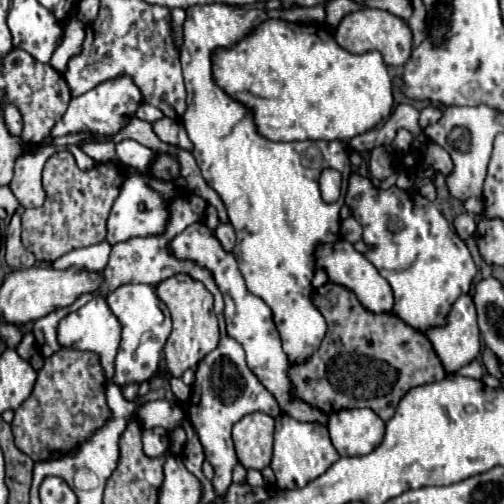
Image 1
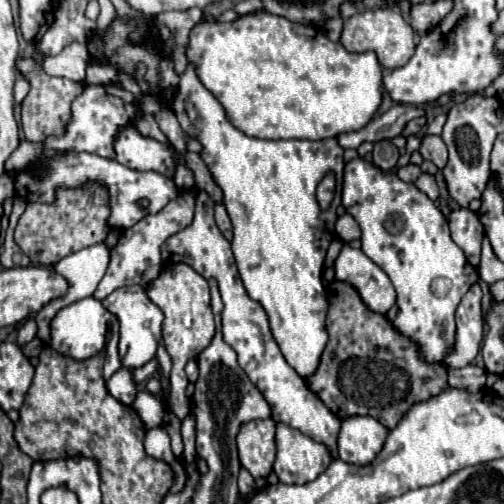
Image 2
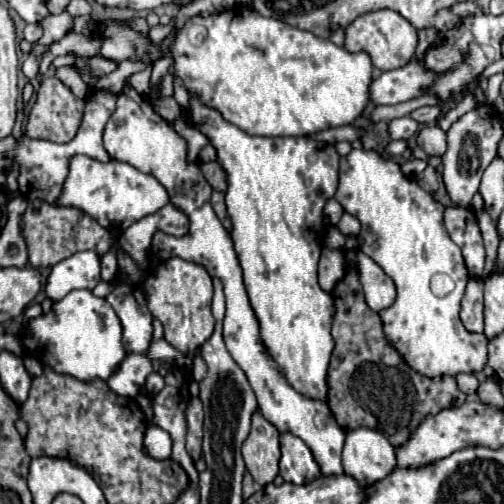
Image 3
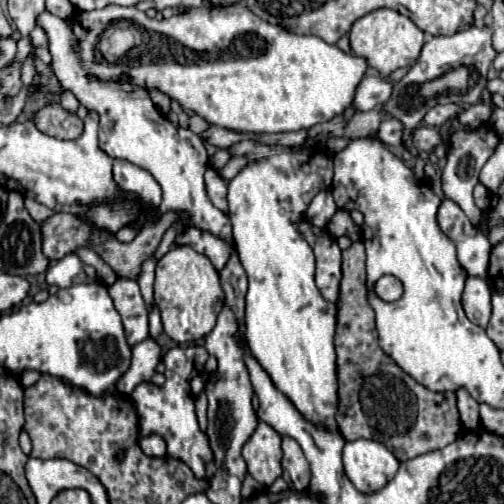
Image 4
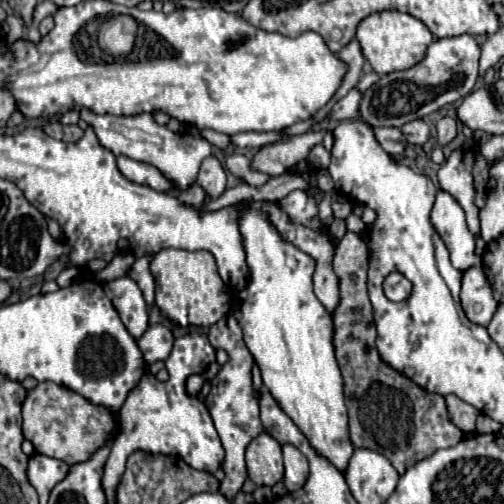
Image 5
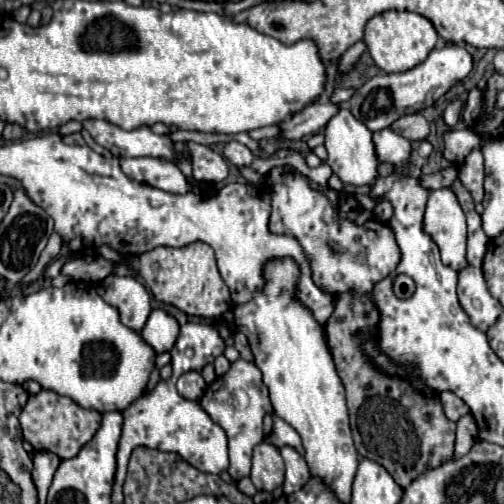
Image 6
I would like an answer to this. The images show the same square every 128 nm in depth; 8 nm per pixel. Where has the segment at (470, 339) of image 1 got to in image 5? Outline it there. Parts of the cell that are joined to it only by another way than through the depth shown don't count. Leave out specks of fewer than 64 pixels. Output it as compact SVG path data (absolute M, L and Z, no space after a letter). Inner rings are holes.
M482 266L468 268L462 274L462 290L460 290L462 310L466 312L472 324L487 327L498 308L498 302L492 298L492 288L482 272Z

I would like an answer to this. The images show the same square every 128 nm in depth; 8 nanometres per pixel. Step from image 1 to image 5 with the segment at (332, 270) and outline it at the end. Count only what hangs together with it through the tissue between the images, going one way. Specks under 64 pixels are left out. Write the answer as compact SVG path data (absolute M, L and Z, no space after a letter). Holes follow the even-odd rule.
M392 272L384 280L384 294L392 302L406 300L410 296L410 292L412 292L412 282L404 274L400 274L400 272Z

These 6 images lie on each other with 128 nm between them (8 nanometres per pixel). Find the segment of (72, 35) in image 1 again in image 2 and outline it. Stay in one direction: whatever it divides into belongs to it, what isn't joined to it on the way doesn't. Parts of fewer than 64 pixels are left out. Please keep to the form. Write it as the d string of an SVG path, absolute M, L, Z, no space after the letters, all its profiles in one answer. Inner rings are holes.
M72 42L60 54L44 58L42 68L48 76L62 76L62 78L80 82L84 80L84 70L86 70L88 60L90 60L90 54L86 50L86 44Z

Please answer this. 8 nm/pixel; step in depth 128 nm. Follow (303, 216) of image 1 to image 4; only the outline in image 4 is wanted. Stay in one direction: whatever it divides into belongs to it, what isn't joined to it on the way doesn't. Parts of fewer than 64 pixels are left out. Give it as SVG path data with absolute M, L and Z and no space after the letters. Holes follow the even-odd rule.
M242 140L230 148L232 156L246 156L248 164L228 184L228 216L232 220L232 238L236 244L238 258L248 274L246 294L246 342L252 356L266 370L274 386L292 400L296 410L318 428L338 432L336 408L336 352L334 352L334 328L336 328L336 304L322 298L314 284L314 252L308 242L296 230L310 200L332 184L332 156L326 150L298 150L280 144L262 144L256 140Z

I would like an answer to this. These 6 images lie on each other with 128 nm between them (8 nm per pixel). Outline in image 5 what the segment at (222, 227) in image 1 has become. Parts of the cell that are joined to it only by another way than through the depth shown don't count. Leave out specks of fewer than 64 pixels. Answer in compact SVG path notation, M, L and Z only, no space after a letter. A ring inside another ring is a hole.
M208 156L202 162L196 180L206 190L208 198L218 198L226 190L226 170L216 156Z

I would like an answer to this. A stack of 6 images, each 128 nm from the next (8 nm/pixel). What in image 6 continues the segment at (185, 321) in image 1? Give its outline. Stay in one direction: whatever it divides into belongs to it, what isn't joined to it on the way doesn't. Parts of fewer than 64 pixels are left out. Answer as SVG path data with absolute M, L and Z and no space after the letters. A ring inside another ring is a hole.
M192 242L184 248L160 246L140 256L126 256L122 264L136 268L136 276L150 286L156 300L172 304L190 316L220 318L230 308L230 292L216 268L214 250L204 242Z

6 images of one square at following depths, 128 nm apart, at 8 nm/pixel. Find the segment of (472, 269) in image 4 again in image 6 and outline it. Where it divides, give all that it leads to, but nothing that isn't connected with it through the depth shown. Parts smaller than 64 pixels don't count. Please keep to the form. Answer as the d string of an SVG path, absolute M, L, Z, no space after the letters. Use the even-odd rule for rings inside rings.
M450 188L430 192L424 212L424 232L432 236L440 248L442 264L452 270L462 270L466 262L466 218Z

